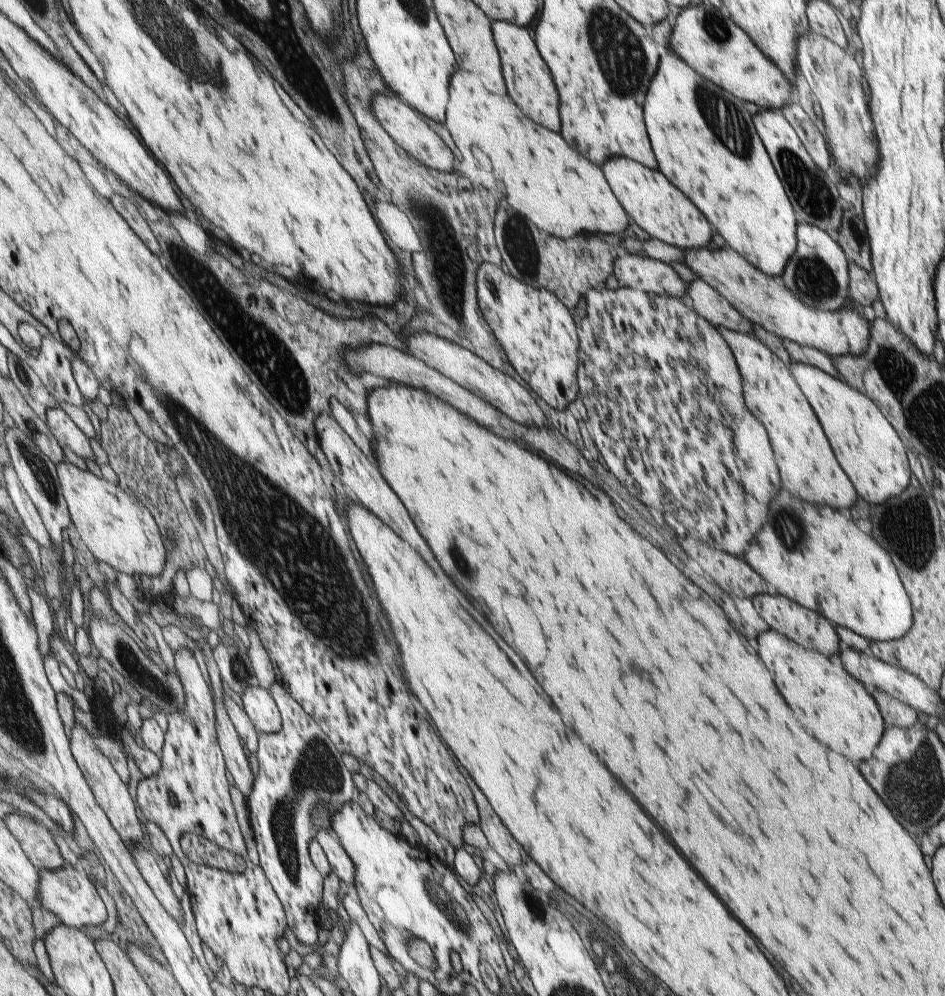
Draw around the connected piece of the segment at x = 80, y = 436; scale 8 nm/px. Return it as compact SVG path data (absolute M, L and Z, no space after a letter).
M61 406L56 407L55 409L50 409L48 411L48 420L46 420L48 426L54 431L56 435L56 440L59 440L62 443L64 448L70 447L72 450L75 450L82 458L86 460L96 460L97 454L94 450L92 439L74 422L74 419L64 410Z

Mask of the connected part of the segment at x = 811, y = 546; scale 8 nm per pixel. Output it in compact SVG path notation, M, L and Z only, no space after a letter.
M782 490L780 496L772 500L768 522L756 533L756 538L764 538L764 542L769 544L767 559L760 558L762 540L756 540L752 542L750 552L745 552L745 560L769 584L774 595L785 596L803 607L820 612L832 624L847 628L869 641L883 643L901 639L913 626L912 605L903 584L898 580L896 568L892 566L892 558L840 512L828 506L820 508L806 504Z

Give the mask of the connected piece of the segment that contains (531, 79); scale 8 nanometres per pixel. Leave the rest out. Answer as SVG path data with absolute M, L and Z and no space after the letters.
M496 21L493 24L496 33L496 41L502 68L504 69L507 94L525 112L525 115L534 120L536 124L542 124L544 128L550 128L552 132L560 132L560 118L558 118L558 94L556 85L552 82L548 65L536 50L536 44L530 40L528 32L506 21Z

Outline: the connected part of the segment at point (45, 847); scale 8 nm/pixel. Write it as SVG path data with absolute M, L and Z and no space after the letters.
M14 811L4 819L40 870L64 869L66 860L60 850L60 844L44 822L20 811Z

